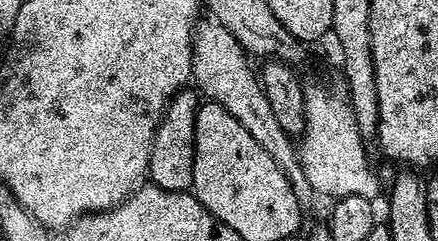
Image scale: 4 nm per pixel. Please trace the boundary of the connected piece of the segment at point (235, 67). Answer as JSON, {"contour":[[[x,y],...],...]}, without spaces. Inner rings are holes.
{"contour":[[[212,18],[203,19],[195,27],[192,80],[195,85],[198,83],[197,91],[207,101],[224,106],[224,110],[228,110],[228,114],[232,114],[232,118],[236,118],[236,122],[240,122],[240,126],[244,126],[244,130],[248,130],[248,134],[252,134],[252,138],[256,138],[256,142],[260,142],[260,146],[272,154],[272,162],[284,170],[299,204],[309,206],[316,200],[312,182],[304,178],[295,141],[284,130],[284,126],[280,126],[276,114],[272,114],[272,106],[268,106],[268,98],[255,69],[254,72],[250,69],[250,63],[251,57],[240,46],[240,42],[236,42],[236,38],[232,38],[232,34],[228,34],[228,30],[224,30],[224,26]]]}

